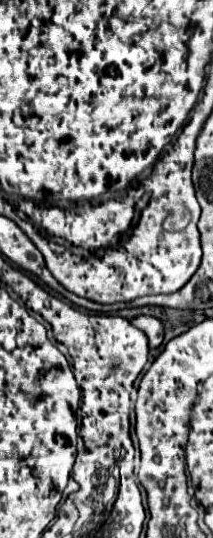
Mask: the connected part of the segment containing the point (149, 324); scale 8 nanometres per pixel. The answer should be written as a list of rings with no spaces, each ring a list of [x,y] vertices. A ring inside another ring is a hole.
[[[141,315],[141,317],[131,319],[131,323],[137,325],[149,337],[149,347],[151,349],[155,349],[155,347],[159,347],[163,343],[163,323],[159,319]]]

